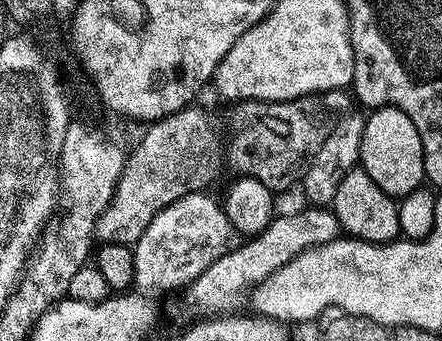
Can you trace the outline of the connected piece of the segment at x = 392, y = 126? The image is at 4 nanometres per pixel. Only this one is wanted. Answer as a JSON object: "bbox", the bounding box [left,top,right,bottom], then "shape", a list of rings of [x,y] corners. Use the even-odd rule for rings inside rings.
{"bbox":[359,106,425,200],"shape":[[[380,106],[366,115],[361,132],[359,166],[365,172],[369,172],[369,176],[376,182],[377,188],[381,188],[381,192],[396,200],[403,199],[424,185],[425,156],[421,135],[413,125],[413,120],[409,120],[409,116],[401,112],[401,108]]]}

